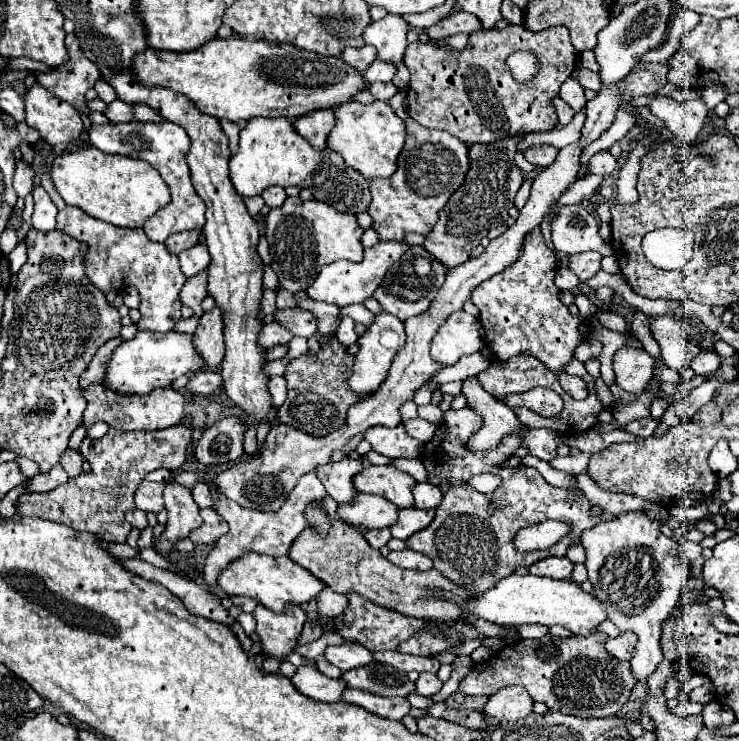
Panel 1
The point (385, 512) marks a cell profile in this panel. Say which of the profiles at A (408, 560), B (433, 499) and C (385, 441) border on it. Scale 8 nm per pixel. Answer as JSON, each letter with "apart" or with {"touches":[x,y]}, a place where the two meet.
{"A":"apart","B":"apart","C":"apart"}

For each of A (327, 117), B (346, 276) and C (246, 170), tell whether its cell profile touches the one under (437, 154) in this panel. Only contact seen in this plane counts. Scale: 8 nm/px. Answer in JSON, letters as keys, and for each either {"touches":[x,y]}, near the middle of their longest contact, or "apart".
{"A":"apart","B":{"touches":[392,240]},"C":{"touches":[370,192]}}

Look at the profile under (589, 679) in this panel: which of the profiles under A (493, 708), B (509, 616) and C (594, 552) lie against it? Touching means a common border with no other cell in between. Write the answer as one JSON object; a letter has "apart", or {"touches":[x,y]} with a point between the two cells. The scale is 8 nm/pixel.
{"A":{"touches":[515,685]},"B":{"touches":[583,636]},"C":{"touches":[631,671]}}

